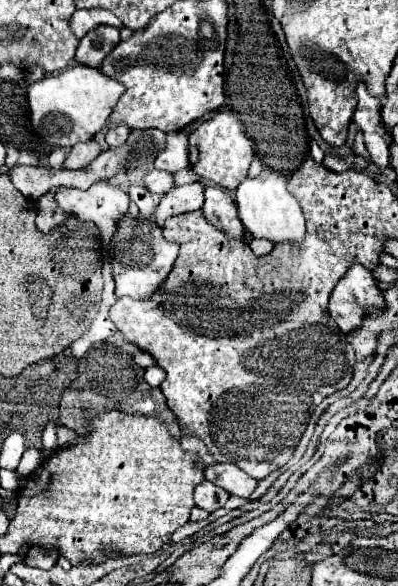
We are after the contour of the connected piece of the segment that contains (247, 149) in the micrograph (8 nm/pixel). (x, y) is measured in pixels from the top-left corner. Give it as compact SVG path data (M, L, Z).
M217 111L209 119L201 121L199 127L189 135L189 161L191 169L209 179L223 189L237 189L237 185L247 177L249 165L255 157L253 141L245 135L243 123L231 111Z

